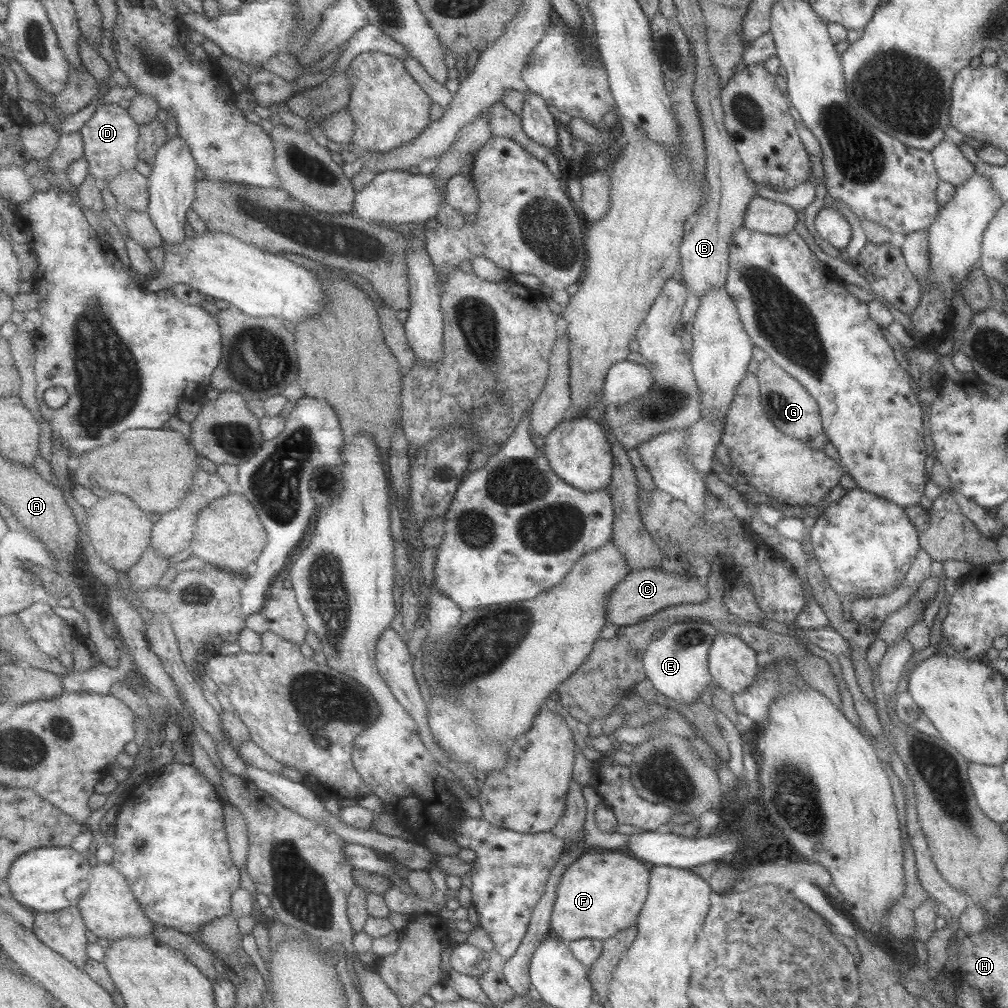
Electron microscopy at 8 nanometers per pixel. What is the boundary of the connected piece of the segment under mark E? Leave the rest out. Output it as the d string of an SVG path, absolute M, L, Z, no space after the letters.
M685 619L677 624L671 625L661 637L649 643L642 657L642 664L645 677L651 681L657 693L681 705L692 705L698 701L702 691L713 683L708 672L707 654L715 636L718 636L718 634L717 629L713 628L705 620Z

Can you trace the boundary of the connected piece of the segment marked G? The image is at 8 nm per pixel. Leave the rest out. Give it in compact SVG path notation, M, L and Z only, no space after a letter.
M769 357L758 362L756 379L762 408L772 420L771 424L781 434L802 440L806 447L814 448L815 451L823 451L823 446L828 438L823 431L817 403L811 398L811 395Z

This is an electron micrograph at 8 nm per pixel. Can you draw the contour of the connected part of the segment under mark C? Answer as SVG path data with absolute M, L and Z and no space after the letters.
M641 568L629 571L607 595L605 619L618 627L639 623L654 612L674 604L698 603L708 598L705 581L691 574L673 574L661 569Z

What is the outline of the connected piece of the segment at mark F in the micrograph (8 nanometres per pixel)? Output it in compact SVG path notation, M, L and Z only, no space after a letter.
M585 850L564 866L554 890L550 928L566 942L580 938L604 941L629 928L643 907L648 878L654 864L641 862L620 850Z

